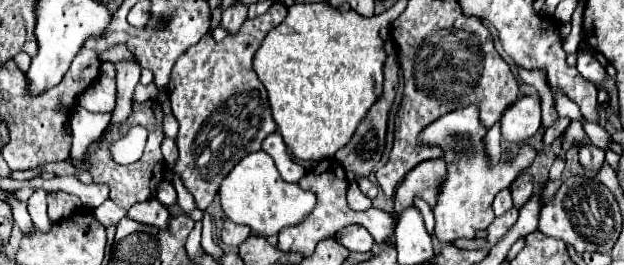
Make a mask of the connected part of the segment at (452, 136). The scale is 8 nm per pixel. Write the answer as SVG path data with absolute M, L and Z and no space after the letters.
M469 105L463 109L449 111L447 115L435 119L435 123L427 125L421 135L419 143L429 145L429 147L441 147L443 149L443 159L447 163L447 175L439 187L437 193L437 203L433 207L435 213L435 235L441 243L453 241L453 239L471 239L475 237L477 231L485 229L493 219L493 199L501 189L507 189L515 177L525 171L533 159L535 159L535 149L529 143L519 145L519 151L513 159L499 161L497 165L489 165L487 151L483 145L487 129L479 121L479 107Z

